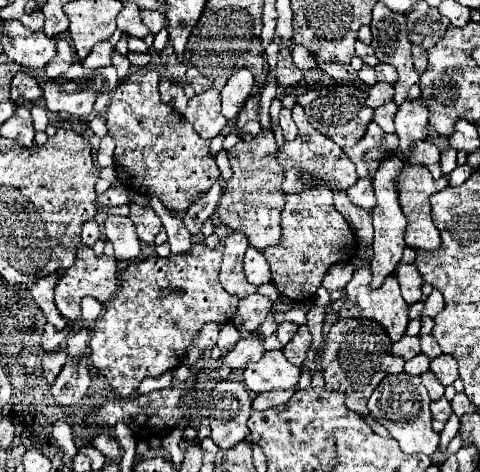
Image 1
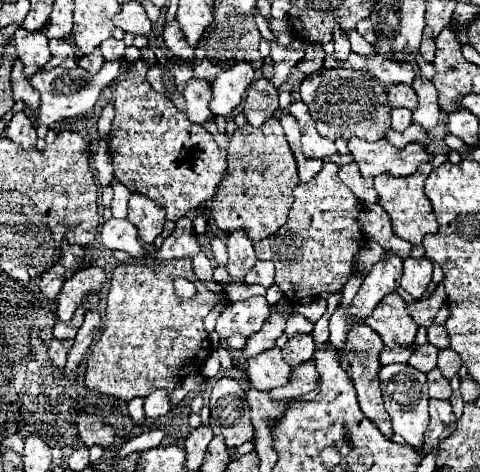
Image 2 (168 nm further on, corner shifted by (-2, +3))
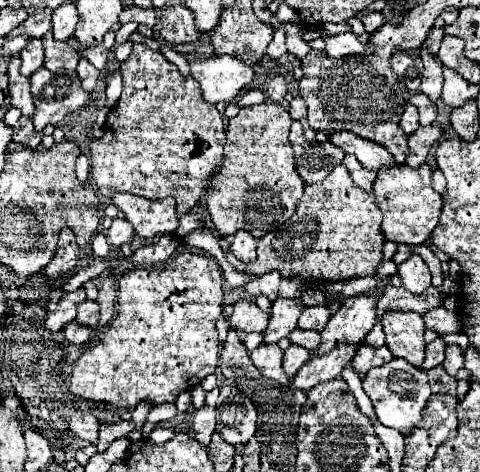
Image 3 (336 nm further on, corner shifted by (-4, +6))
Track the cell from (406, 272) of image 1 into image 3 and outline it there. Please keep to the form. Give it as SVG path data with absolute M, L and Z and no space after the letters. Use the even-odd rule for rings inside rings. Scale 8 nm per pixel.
M412 254L398 266L398 276L402 278L402 286L412 294L420 294L430 286L428 264L416 254Z

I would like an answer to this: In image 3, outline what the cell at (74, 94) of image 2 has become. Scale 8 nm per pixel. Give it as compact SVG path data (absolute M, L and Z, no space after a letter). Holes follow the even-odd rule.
M42 66L36 74L32 74L30 82L36 102L32 122L38 132L42 132L46 124L60 124L66 114L76 112L90 98L90 92L80 86L80 78L76 74L68 74L66 70L50 72Z

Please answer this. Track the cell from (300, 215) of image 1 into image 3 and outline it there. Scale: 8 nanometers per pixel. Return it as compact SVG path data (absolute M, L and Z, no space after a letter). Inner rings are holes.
M344 164L334 166L334 170L316 184L304 186L304 196L300 198L294 216L282 224L282 228L268 232L258 240L258 258L252 262L252 274L264 274L268 270L278 270L282 278L302 278L312 284L326 284L338 280L350 280L356 276L372 276L382 260L384 236L380 232L382 214L376 204L374 194L360 190Z

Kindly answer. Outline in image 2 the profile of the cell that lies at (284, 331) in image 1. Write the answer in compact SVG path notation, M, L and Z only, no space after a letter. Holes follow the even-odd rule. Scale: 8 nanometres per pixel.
M290 315L288 321L286 321L286 335L288 337L294 337L294 335L300 335L300 333L312 333L314 331L314 323L308 321L304 315Z

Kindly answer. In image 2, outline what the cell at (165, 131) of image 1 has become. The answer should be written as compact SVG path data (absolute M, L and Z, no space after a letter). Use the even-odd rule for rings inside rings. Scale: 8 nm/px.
M148 47L140 49L140 59L132 63L128 71L120 73L116 81L116 89L114 89L116 115L108 135L108 147L110 147L112 165L114 165L114 179L126 185L128 191L146 195L154 203L162 205L166 209L168 221L178 221L188 211L198 209L204 201L208 201L214 195L214 189L218 189L226 171L226 151L218 147L214 137L202 125L194 125L186 117L186 113L174 107L174 103L168 97L152 89L144 71L148 69L146 59L156 59L154 51Z

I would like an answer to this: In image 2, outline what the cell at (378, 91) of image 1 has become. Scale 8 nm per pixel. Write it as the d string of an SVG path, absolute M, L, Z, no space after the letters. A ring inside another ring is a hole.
M392 85L388 89L388 105L406 107L406 109L414 111L418 107L418 97L410 85Z

